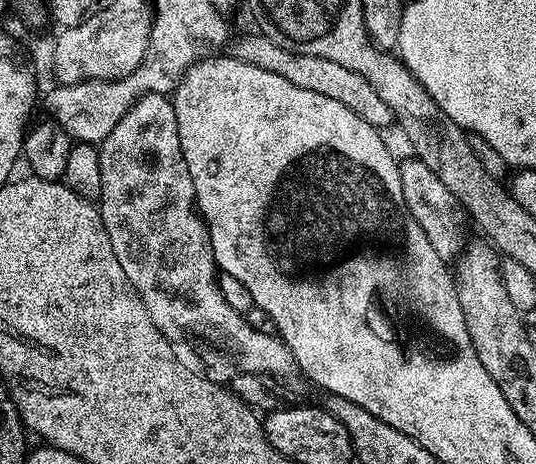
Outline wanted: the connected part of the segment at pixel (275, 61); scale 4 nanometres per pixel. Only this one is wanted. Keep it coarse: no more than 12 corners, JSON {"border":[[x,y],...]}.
{"border":[[260,32],[228,57],[339,100],[381,130],[392,111],[361,73]]}

